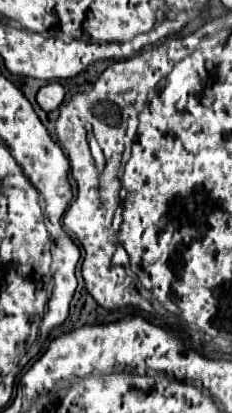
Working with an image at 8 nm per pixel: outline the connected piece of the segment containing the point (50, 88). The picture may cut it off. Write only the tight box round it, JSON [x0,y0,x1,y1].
[37,82,65,112]

